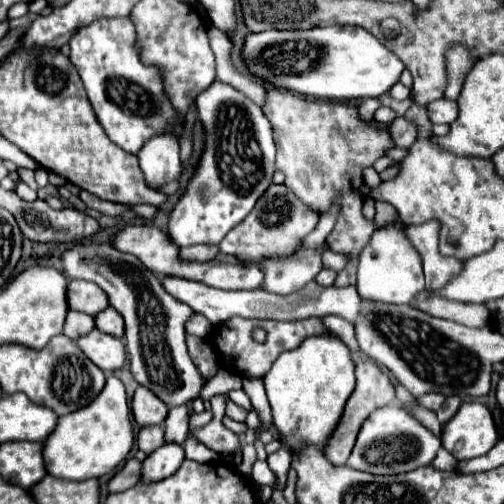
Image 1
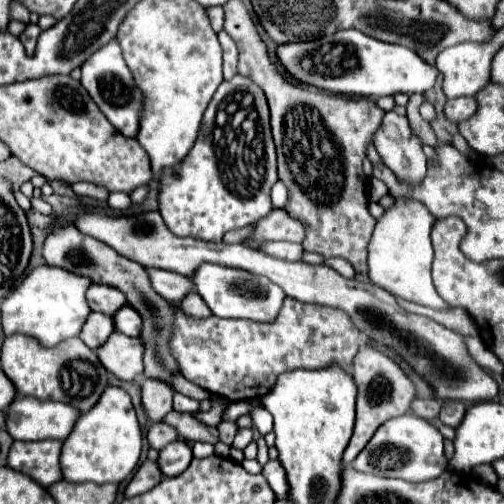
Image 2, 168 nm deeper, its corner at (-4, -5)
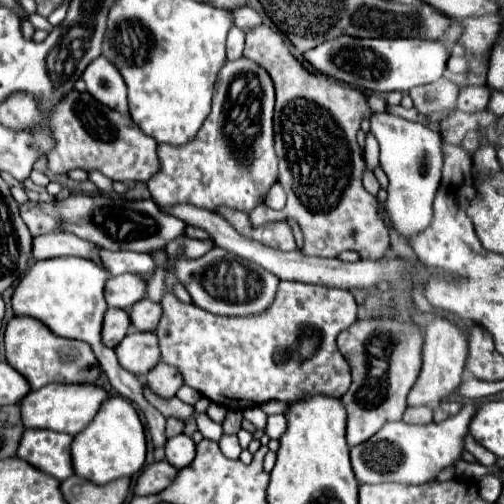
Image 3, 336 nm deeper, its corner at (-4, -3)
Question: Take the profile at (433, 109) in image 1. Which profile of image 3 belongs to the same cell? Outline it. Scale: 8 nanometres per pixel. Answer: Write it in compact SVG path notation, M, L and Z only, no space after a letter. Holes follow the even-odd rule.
M465 86L459 92L457 108L463 112L479 112L479 110L487 108L489 94L491 94L489 86Z

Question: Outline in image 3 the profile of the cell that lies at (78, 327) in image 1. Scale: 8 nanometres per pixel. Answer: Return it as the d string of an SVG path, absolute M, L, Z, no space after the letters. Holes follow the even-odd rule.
M109 308L103 318L103 328L101 328L101 340L107 348L115 348L125 334L131 330L129 314L119 308Z

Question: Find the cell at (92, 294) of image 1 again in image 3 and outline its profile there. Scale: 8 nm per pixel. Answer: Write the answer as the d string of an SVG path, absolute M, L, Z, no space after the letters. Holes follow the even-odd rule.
M133 274L111 276L105 284L105 302L111 308L129 310L135 302L145 298L145 282Z

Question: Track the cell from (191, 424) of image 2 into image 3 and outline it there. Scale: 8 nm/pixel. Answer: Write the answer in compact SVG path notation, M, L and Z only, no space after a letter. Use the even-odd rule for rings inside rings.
M145 388L145 398L147 398L165 418L179 418L179 420L185 422L185 420L189 420L191 416L195 416L193 406L181 402L179 398L169 398L169 400L165 400L165 398L155 396L149 388Z

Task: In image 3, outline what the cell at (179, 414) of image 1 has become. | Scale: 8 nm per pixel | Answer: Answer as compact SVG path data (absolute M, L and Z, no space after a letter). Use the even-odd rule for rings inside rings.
M211 402L209 404L209 408L207 408L207 416L213 420L213 422L223 422L223 418L225 418L225 414L227 414L227 408L225 406L221 406L221 404L215 404L215 402Z

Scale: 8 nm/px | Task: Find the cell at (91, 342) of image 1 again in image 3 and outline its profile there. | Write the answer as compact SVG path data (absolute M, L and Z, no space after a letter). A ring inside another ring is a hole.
M129 332L115 348L119 364L135 376L145 376L159 360L159 342L155 332Z

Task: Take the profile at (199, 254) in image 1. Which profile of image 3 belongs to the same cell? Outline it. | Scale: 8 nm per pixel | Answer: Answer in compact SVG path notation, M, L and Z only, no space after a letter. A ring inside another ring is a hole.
M265 24L245 32L245 52L243 56L261 64L273 80L275 86L275 152L279 158L279 184L287 192L287 204L283 210L253 210L249 220L253 226L263 226L273 220L295 220L305 236L303 254L335 258L345 250L355 250L363 260L379 260L391 248L389 230L379 214L379 202L363 188L365 160L357 144L357 132L361 130L361 120L371 118L373 110L369 106L367 94L349 84L341 84L323 74L309 74L301 62L291 54L291 43L281 32Z

